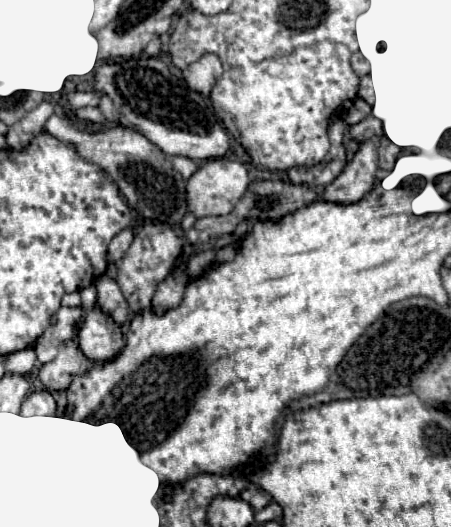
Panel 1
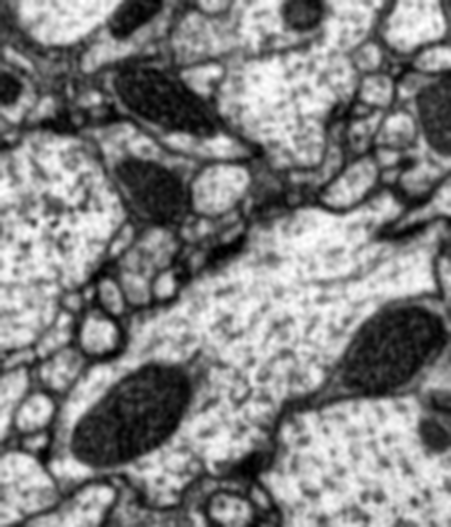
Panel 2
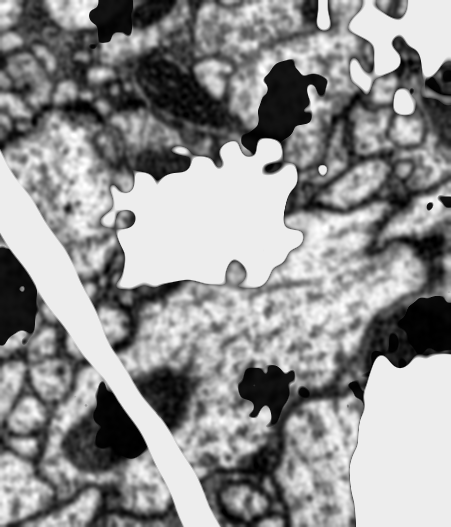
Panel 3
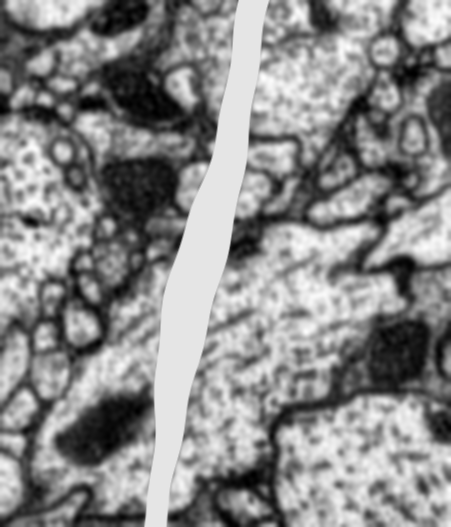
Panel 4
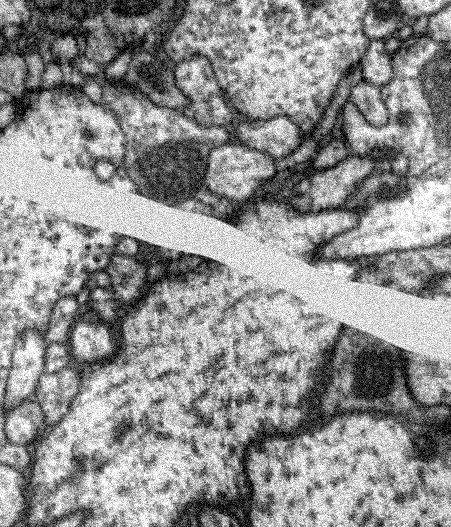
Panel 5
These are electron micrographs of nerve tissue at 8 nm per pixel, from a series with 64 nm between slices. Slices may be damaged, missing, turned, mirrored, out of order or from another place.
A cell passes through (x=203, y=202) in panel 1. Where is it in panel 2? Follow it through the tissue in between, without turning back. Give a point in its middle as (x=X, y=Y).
(x=220, y=187)

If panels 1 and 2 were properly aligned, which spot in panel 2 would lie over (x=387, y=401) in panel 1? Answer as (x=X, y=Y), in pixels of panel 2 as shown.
(x=387, y=401)

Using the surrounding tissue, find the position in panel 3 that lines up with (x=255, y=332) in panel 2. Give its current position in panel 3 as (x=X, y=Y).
(x=272, y=323)

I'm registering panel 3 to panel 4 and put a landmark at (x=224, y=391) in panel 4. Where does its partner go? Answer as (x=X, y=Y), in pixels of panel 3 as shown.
(x=220, y=382)

